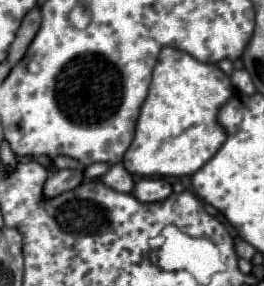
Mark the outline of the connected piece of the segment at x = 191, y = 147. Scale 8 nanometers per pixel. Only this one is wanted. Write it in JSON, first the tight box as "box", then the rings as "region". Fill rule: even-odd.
{"box":[124,48,234,178],"region":[[[164,48],[160,52],[158,64],[152,72],[150,92],[142,104],[142,110],[140,110],[134,142],[124,156],[126,170],[134,176],[140,176],[140,178],[190,176],[196,170],[200,170],[218,152],[218,148],[226,140],[226,132],[218,124],[218,112],[232,96],[234,96],[234,88],[232,88],[230,76],[226,76],[216,64],[204,64],[182,50]]]}

